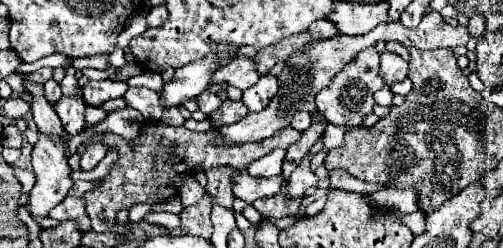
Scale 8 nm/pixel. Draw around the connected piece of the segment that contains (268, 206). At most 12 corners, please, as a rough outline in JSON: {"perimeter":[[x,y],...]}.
{"perimeter":[[286,183],[278,195],[256,199],[266,219],[296,215],[302,197],[286,199]]}

